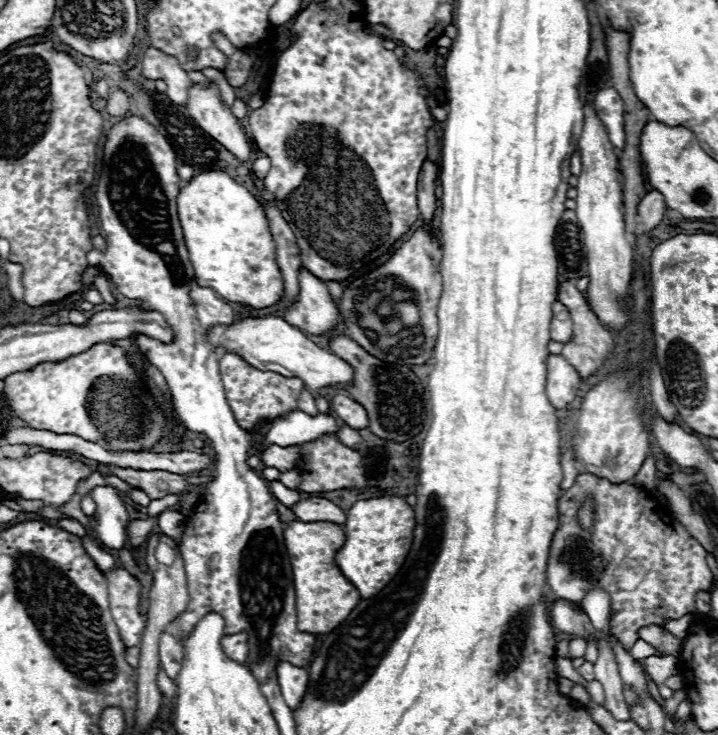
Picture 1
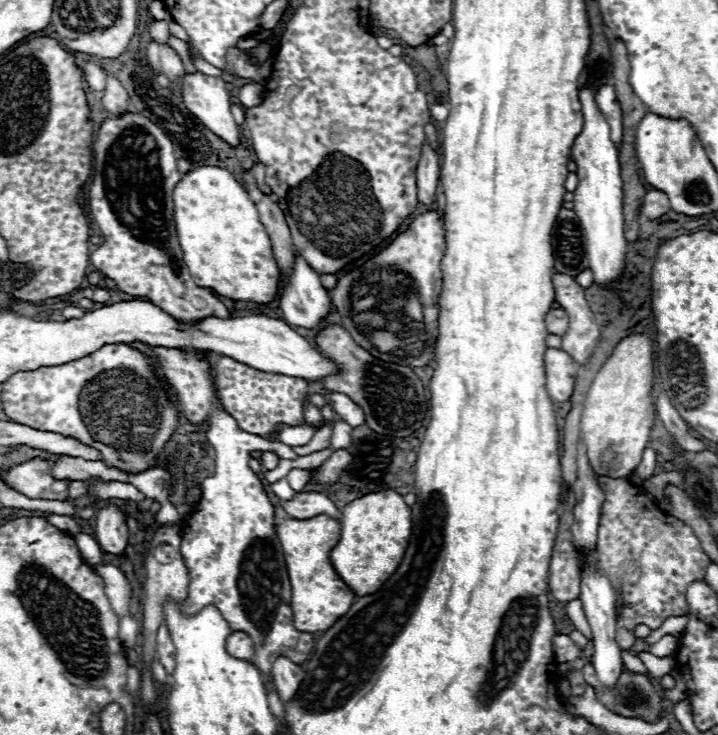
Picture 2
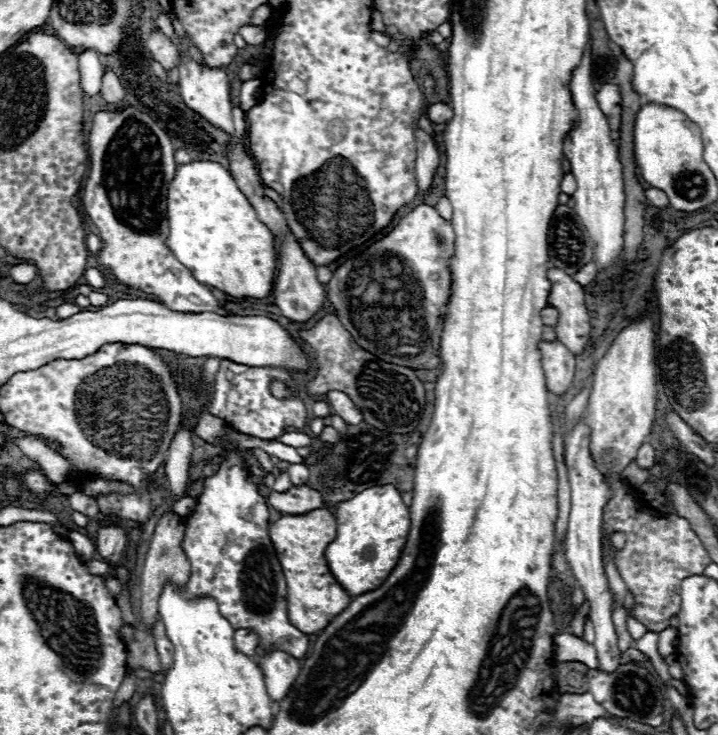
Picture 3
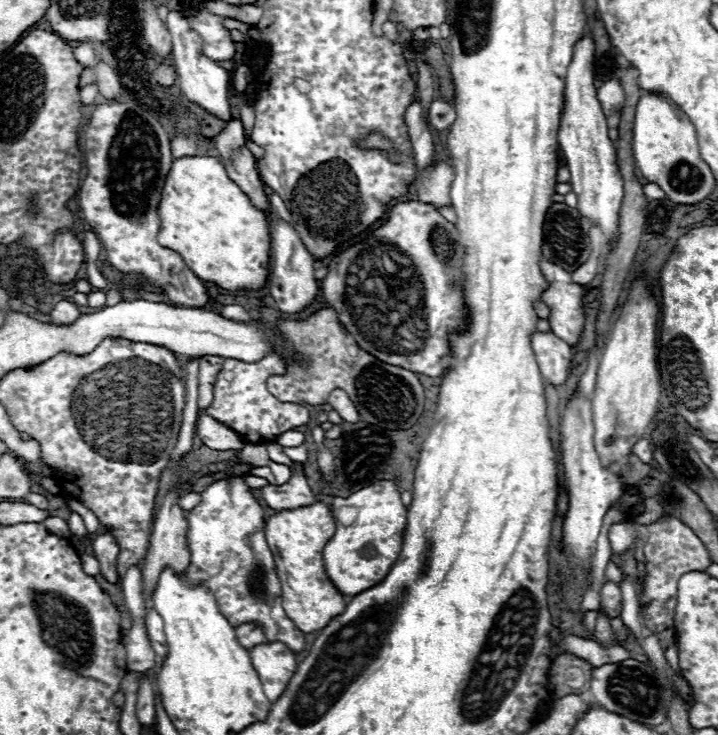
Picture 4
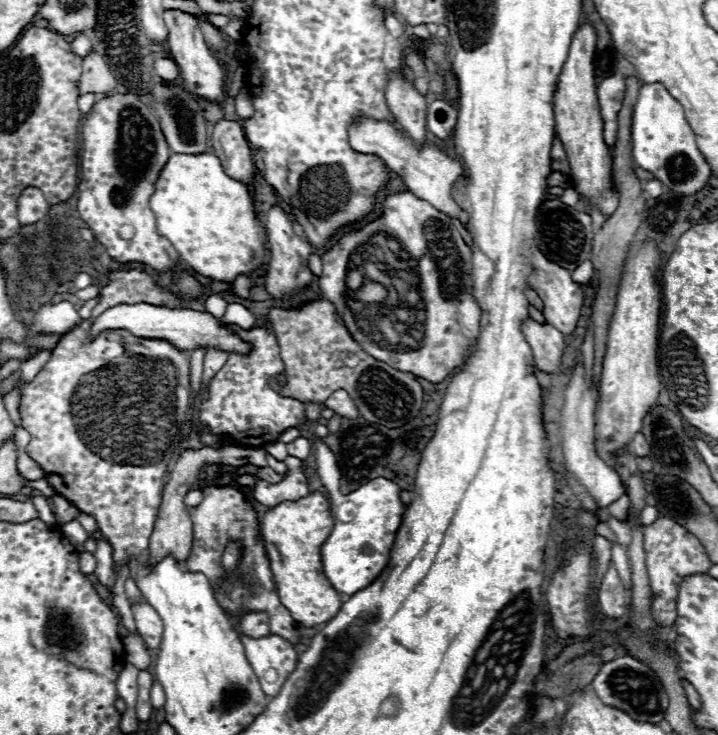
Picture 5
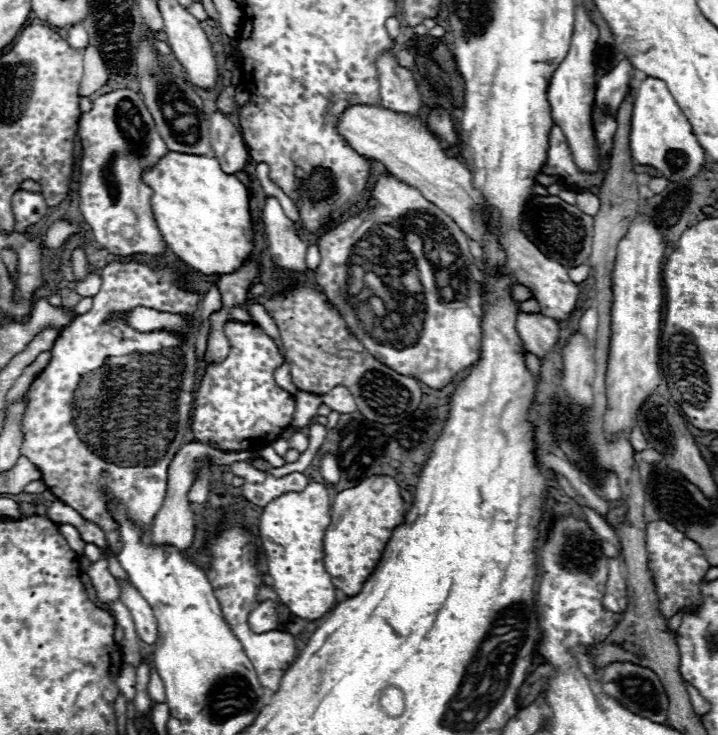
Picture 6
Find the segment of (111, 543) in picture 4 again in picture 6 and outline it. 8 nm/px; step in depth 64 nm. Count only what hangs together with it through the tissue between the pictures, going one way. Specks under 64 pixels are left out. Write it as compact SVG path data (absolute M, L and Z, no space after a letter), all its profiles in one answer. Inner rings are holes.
M102 556L98 562L90 564L86 570L84 570L90 580L92 580L92 586L96 590L96 598L98 602L106 604L106 606L112 606L112 602L118 598L120 590L118 590L118 584L116 584L116 578L108 572L108 562L106 558Z

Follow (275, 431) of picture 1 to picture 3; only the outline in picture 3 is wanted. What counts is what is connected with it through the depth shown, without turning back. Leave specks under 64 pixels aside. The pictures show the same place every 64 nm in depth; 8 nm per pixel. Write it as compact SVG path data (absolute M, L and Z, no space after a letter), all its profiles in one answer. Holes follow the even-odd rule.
M284 432L280 438L278 438L282 444L286 446L292 446L292 448L302 448L302 446L308 446L310 444L310 436L304 434L304 432Z

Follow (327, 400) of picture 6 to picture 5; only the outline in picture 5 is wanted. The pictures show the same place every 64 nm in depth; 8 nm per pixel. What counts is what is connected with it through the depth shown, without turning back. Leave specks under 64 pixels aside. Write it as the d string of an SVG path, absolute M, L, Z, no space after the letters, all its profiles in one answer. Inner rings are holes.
M336 390L336 392L332 392L330 396L328 396L328 400L324 402L324 406L326 408L330 408L330 410L334 410L336 414L340 414L340 416L346 416L346 418L356 418L358 416L358 410L356 410L356 406L354 406L354 400L348 396L348 392L346 390Z

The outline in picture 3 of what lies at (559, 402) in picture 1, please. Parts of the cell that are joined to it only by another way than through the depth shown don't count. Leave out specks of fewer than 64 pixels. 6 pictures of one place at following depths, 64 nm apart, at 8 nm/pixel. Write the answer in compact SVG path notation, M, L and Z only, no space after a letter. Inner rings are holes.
M540 340L538 350L542 356L540 362L542 362L548 390L558 396L564 394L574 378L574 368L576 368L574 354L558 340L554 340L554 342Z

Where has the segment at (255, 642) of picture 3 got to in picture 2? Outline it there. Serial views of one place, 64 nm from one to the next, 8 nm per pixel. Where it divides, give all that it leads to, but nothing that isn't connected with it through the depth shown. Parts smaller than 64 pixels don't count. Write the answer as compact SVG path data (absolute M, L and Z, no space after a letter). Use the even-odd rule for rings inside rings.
M232 632L228 638L228 652L236 658L250 660L254 656L254 644L252 638L246 632Z

